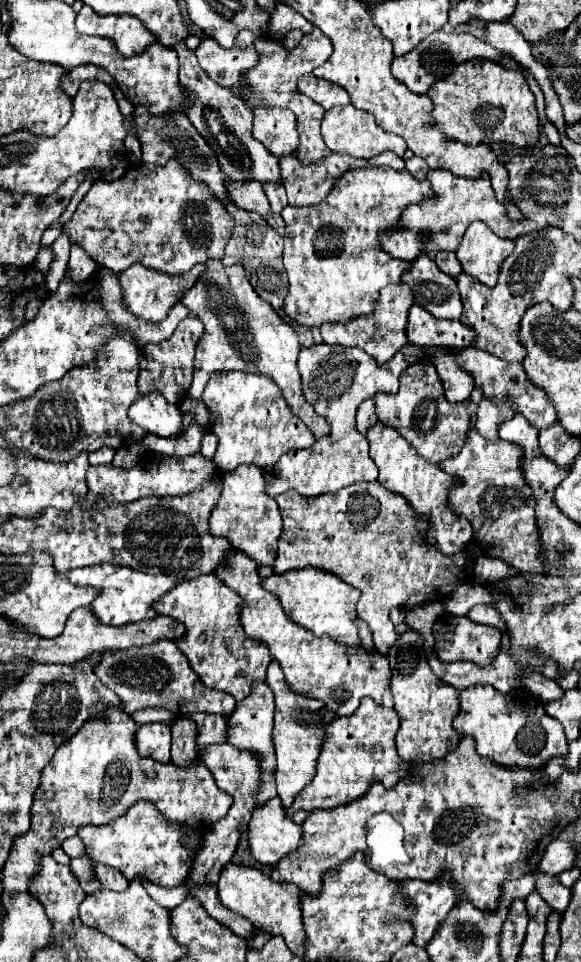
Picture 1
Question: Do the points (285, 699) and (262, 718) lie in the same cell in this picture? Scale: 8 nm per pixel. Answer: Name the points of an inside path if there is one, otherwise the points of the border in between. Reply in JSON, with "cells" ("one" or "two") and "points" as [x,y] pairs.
{"cells":"two","points":[[267,681],[275,699],[272,739],[277,761],[275,768],[277,796]]}

